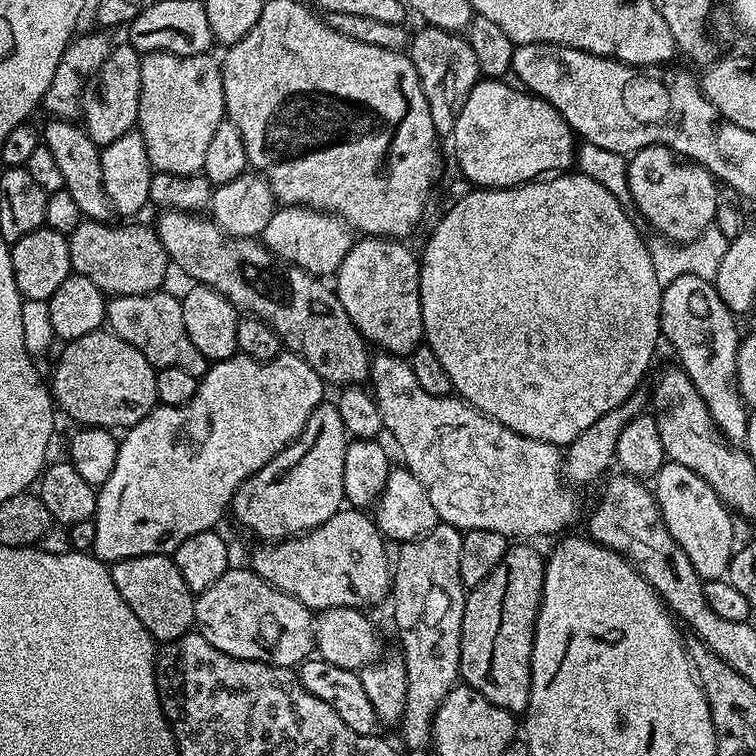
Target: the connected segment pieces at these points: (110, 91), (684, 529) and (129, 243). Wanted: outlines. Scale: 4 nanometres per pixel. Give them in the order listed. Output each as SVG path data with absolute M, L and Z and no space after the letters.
M117 43L112 53L98 66L98 70L84 84L82 97L82 127L88 137L98 145L114 142L122 134L137 127L138 102L140 101L140 57L131 44Z
M665 462L656 471L654 491L666 530L670 530L674 542L686 550L686 558L690 558L700 579L706 581L727 577L728 564L738 544L736 528L732 525L734 516L728 505L721 502L715 490L701 476L694 474L694 470L671 462Z
M81 219L73 232L67 233L70 246L70 262L75 275L90 278L100 291L113 296L150 294L165 287L170 261L155 227L140 222L128 222L125 228L111 228L103 220Z

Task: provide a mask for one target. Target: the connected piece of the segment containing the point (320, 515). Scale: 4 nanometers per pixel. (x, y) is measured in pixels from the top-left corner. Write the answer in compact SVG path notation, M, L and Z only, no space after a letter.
M322 402L312 411L302 434L290 445L282 449L278 455L262 470L242 482L240 489L234 494L230 505L231 515L236 515L236 520L248 532L253 532L260 542L279 542L301 532L308 532L312 528L322 526L334 514L341 511L345 503L344 487L342 486L342 466L346 462L346 450L350 437L343 426L342 417L338 414L335 403Z

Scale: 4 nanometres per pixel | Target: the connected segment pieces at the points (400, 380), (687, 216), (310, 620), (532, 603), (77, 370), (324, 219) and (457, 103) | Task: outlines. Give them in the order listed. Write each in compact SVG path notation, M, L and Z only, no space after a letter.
M377 351L375 355L371 357L370 360L370 391L373 396L376 397L377 408L381 414L381 422L383 424L383 431L385 433L392 432L392 436L396 439L396 444L400 447L400 456L402 459L403 467L408 469L410 474L414 474L414 478L418 478L418 482L422 482L422 490L426 490L426 498L430 498L430 503L434 506L434 510L436 511L437 517L445 524L453 524L455 528L459 528L461 530L467 530L469 528L473 528L474 530L494 530L498 534L502 534L503 536L509 538L528 538L524 536L548 536L551 532L560 532L563 533L565 530L563 528L568 528L572 523L575 522L576 519L580 516L580 504L576 501L576 496L571 487L565 486L562 483L562 452L559 447L555 444L547 444L546 442L542 442L541 440L531 440L530 438L526 438L522 434L518 434L514 430L510 430L506 426L502 426L496 420L491 420L489 416L483 416L477 408L473 408L471 404L457 398L455 395L451 396L431 396L430 394L426 394L426 390L422 390L422 386L418 386L418 378L414 378L414 370L412 369L411 363L405 357L402 356L394 356L391 352L382 352Z
M651 144L633 152L627 164L628 192L657 237L683 242L698 238L698 234L713 227L718 181L701 164L678 158L672 149L661 144Z
M229 566L214 586L196 596L194 628L222 654L279 668L295 669L313 655L316 647L313 609L279 592L248 566Z
M513 543L502 562L498 562L498 566L490 570L487 578L465 595L460 639L460 680L468 687L478 690L478 694L482 694L490 702L494 702L494 706L502 706L513 714L524 714L528 711L534 630L544 585L545 557L539 556L534 549L527 548L524 544L527 543Z
M101 330L82 334L82 338L67 341L63 347L56 360L56 369L52 372L50 391L55 407L61 413L64 411L70 419L77 420L77 425L127 430L142 422L142 418L146 418L157 407L156 369L141 352L130 346L130 342L118 338L111 330Z
M289 204L277 207L270 222L266 222L262 242L276 255L277 261L304 268L312 276L328 278L342 266L342 258L346 258L353 246L354 232L347 222L331 212L319 212L303 204Z
M431 26L421 29L410 40L412 65L418 70L436 135L448 138L454 130L454 122L458 122L458 114L462 114L462 106L466 106L466 98L470 98L470 90L474 90L477 80L481 79L478 58L474 58L474 50L470 50L463 35Z

